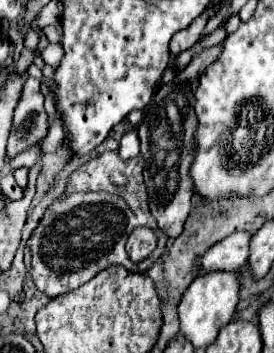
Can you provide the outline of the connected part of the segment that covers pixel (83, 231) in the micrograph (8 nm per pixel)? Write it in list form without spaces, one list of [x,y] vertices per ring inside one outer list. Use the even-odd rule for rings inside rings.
[[[136,155],[132,159],[120,159],[120,169],[126,183],[116,185],[116,191],[88,191],[64,195],[46,209],[44,217],[28,239],[28,273],[32,275],[36,289],[44,295],[54,297],[60,293],[74,291],[76,287],[90,281],[98,271],[110,265],[124,265],[128,267],[128,271],[140,273],[148,271],[152,263],[164,253],[168,237],[158,229],[156,219],[148,209],[148,193],[142,179],[144,157]],[[138,225],[152,227],[152,231],[156,231],[160,239],[160,245],[148,259],[132,263],[126,255],[124,243],[132,229]]]

